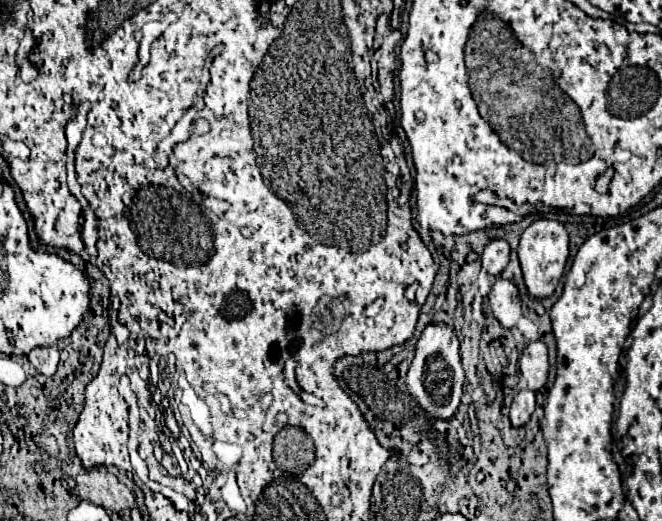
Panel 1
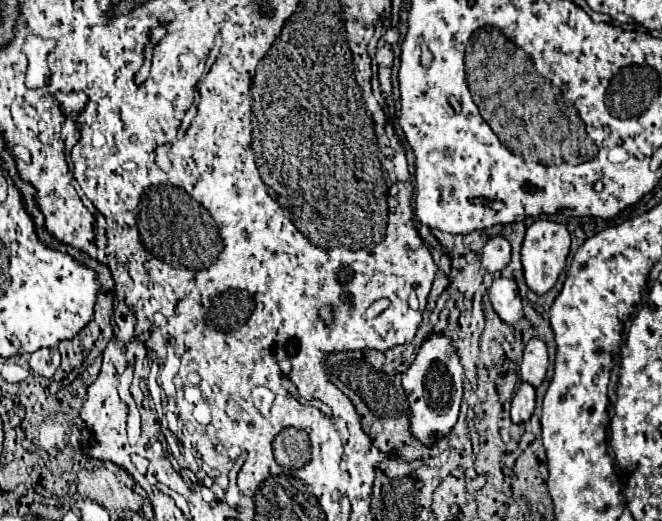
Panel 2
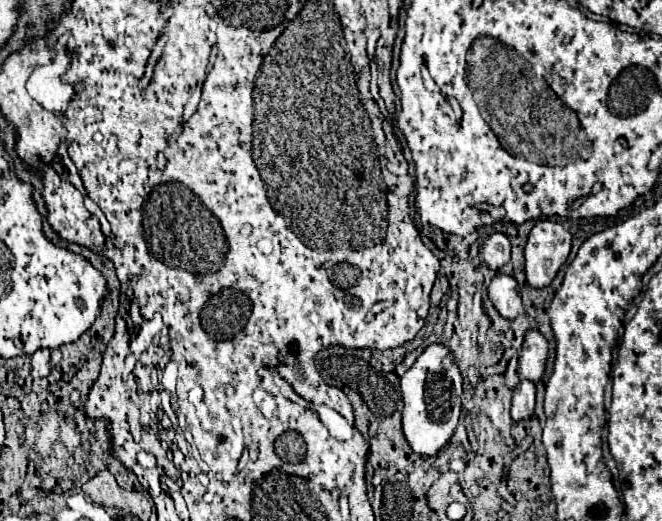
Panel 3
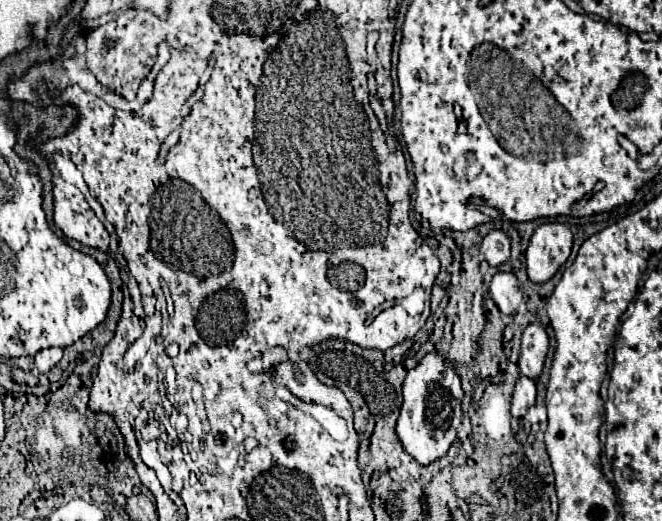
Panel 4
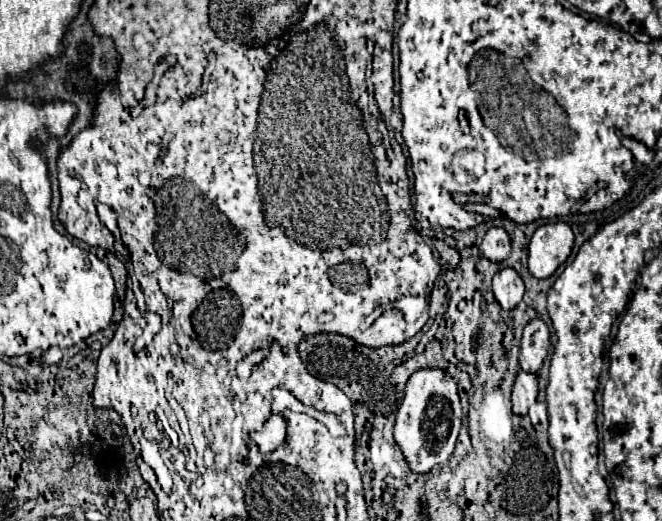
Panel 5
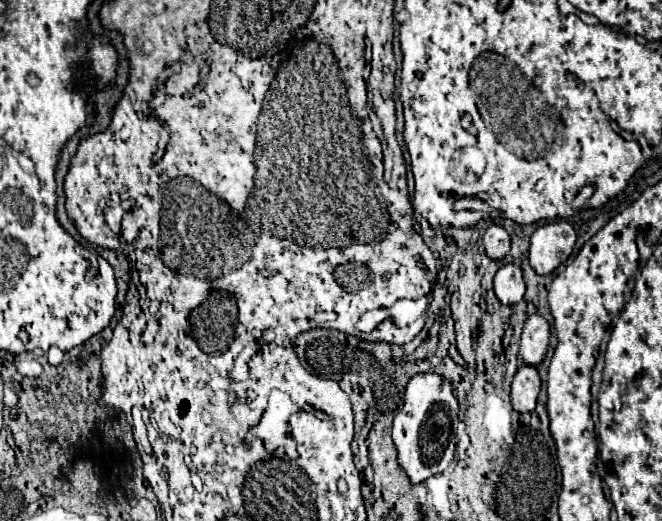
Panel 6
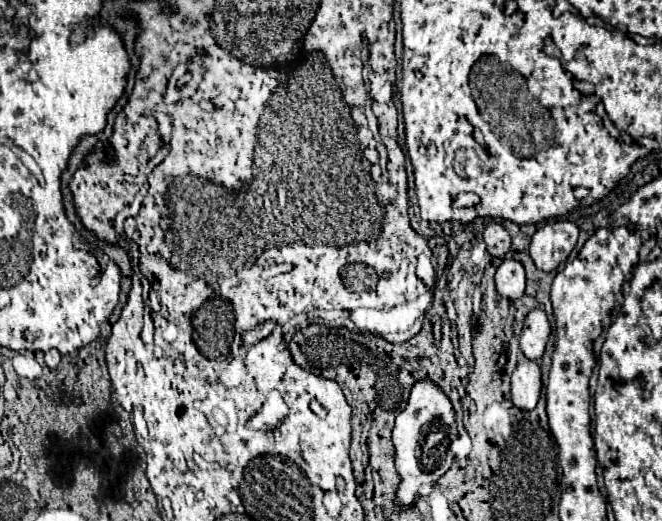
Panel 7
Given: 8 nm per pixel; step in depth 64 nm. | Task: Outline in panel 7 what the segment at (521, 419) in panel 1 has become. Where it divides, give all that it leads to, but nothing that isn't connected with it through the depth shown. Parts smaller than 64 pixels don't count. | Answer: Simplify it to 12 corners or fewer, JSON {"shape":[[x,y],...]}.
{"shape":[[520,360],[512,374],[512,402],[534,410],[542,390],[538,362]]}

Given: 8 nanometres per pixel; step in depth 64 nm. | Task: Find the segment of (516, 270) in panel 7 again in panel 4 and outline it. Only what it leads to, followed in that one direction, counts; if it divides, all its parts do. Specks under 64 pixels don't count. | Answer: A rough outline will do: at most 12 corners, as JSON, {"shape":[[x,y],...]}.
{"shape":[[498,272],[490,298],[500,312],[516,314],[522,286],[514,272]]}

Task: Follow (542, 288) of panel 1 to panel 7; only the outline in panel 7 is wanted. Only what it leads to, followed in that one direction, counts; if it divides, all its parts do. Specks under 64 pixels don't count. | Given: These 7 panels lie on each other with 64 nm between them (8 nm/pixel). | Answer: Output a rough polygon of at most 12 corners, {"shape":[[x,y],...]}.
{"shape":[[552,220],[536,230],[530,256],[556,270],[578,242],[578,226]]}

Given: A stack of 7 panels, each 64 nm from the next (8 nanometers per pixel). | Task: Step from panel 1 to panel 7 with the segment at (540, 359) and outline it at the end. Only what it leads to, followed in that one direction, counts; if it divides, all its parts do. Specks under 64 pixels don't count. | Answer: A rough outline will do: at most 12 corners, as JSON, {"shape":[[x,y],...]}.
{"shape":[[542,308],[528,312],[520,350],[540,360],[550,336],[550,322]]}

